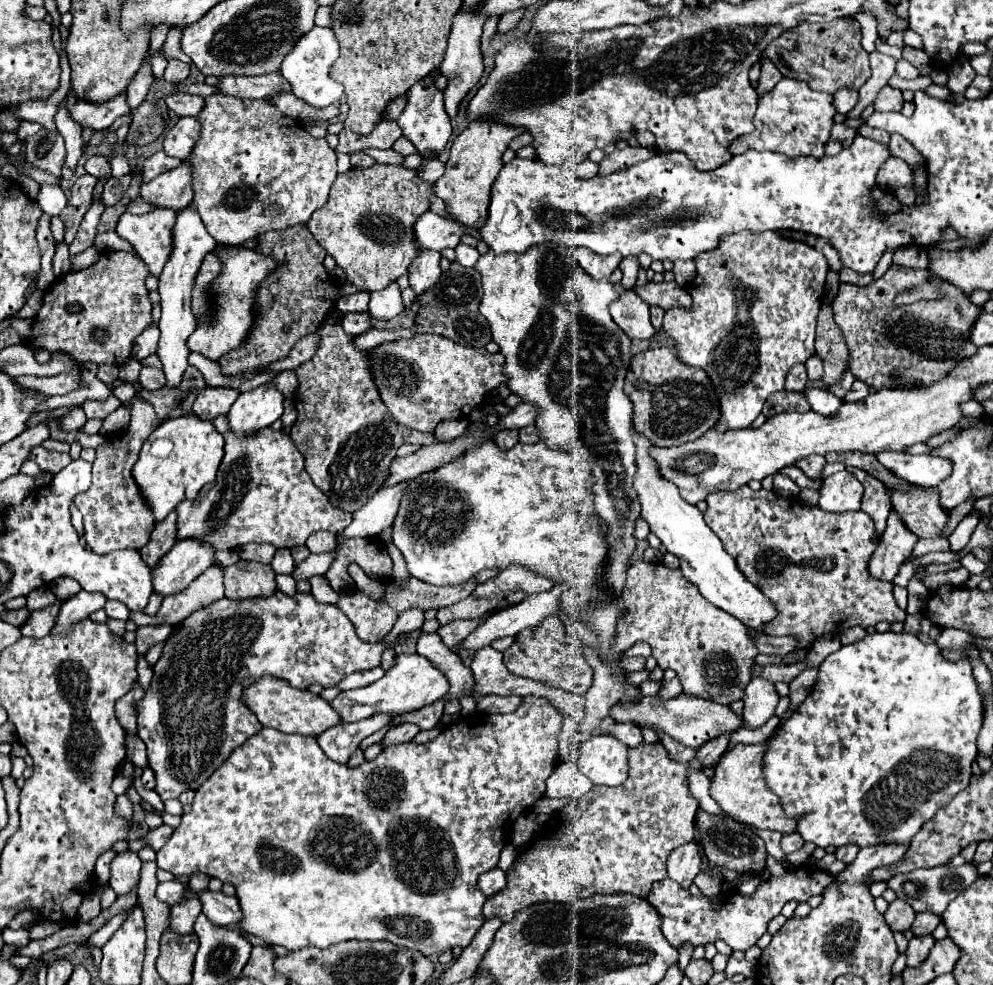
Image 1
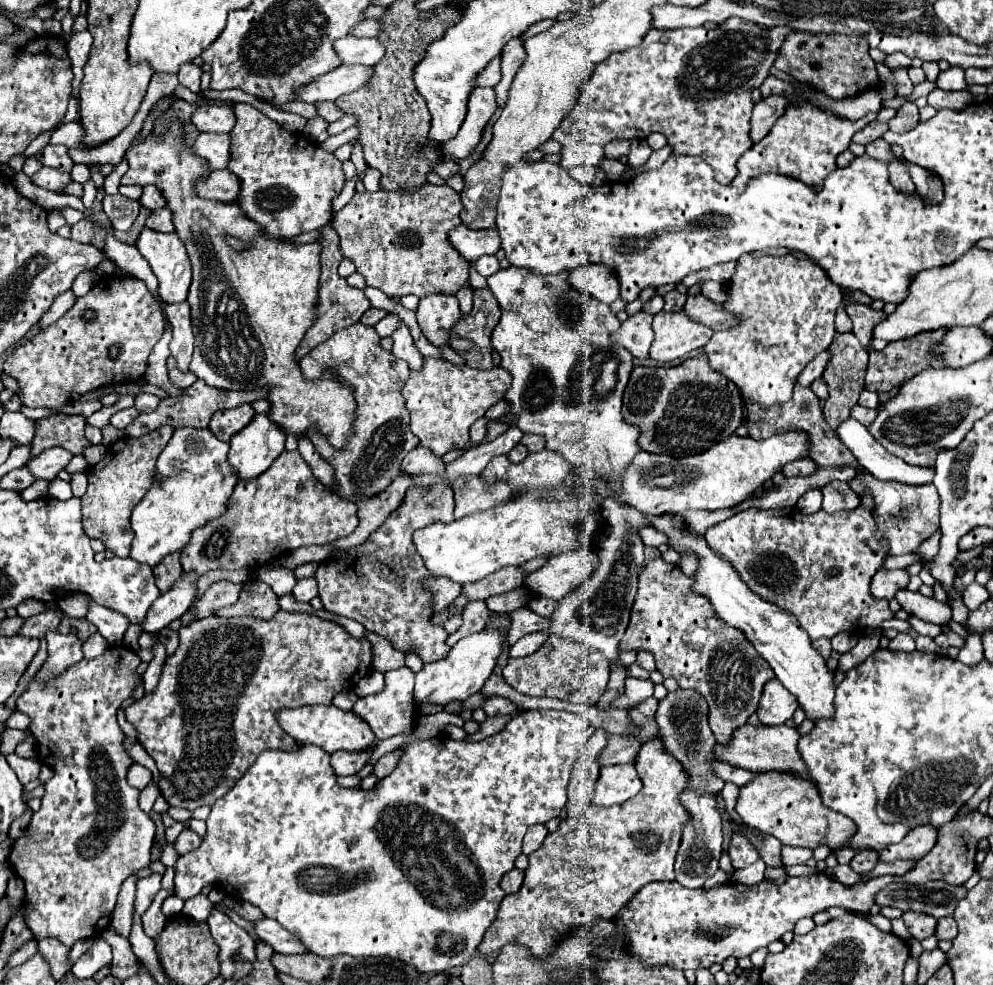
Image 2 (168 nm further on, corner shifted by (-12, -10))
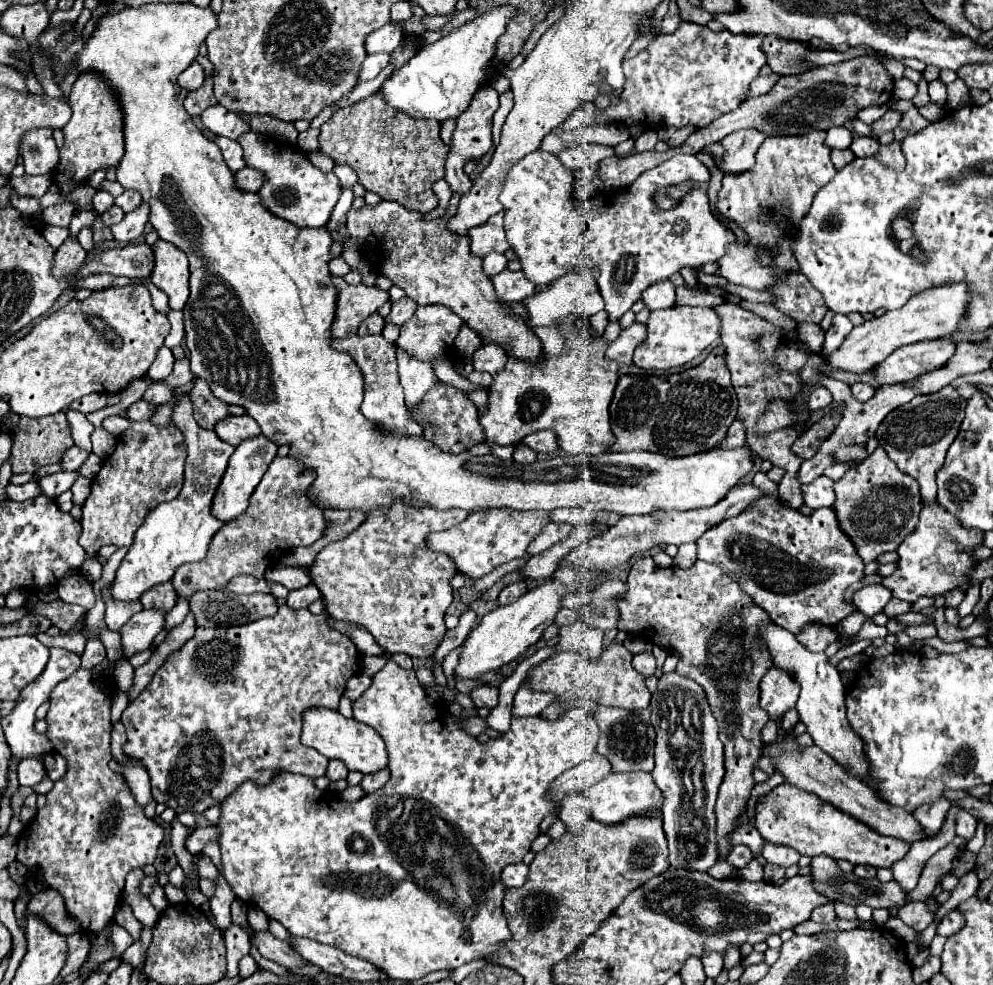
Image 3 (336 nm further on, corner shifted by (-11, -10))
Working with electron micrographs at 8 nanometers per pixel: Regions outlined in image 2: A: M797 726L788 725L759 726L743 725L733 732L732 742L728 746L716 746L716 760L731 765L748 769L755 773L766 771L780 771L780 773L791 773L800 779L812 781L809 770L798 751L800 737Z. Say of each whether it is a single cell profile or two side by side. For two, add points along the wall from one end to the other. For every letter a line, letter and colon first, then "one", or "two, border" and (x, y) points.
A: one

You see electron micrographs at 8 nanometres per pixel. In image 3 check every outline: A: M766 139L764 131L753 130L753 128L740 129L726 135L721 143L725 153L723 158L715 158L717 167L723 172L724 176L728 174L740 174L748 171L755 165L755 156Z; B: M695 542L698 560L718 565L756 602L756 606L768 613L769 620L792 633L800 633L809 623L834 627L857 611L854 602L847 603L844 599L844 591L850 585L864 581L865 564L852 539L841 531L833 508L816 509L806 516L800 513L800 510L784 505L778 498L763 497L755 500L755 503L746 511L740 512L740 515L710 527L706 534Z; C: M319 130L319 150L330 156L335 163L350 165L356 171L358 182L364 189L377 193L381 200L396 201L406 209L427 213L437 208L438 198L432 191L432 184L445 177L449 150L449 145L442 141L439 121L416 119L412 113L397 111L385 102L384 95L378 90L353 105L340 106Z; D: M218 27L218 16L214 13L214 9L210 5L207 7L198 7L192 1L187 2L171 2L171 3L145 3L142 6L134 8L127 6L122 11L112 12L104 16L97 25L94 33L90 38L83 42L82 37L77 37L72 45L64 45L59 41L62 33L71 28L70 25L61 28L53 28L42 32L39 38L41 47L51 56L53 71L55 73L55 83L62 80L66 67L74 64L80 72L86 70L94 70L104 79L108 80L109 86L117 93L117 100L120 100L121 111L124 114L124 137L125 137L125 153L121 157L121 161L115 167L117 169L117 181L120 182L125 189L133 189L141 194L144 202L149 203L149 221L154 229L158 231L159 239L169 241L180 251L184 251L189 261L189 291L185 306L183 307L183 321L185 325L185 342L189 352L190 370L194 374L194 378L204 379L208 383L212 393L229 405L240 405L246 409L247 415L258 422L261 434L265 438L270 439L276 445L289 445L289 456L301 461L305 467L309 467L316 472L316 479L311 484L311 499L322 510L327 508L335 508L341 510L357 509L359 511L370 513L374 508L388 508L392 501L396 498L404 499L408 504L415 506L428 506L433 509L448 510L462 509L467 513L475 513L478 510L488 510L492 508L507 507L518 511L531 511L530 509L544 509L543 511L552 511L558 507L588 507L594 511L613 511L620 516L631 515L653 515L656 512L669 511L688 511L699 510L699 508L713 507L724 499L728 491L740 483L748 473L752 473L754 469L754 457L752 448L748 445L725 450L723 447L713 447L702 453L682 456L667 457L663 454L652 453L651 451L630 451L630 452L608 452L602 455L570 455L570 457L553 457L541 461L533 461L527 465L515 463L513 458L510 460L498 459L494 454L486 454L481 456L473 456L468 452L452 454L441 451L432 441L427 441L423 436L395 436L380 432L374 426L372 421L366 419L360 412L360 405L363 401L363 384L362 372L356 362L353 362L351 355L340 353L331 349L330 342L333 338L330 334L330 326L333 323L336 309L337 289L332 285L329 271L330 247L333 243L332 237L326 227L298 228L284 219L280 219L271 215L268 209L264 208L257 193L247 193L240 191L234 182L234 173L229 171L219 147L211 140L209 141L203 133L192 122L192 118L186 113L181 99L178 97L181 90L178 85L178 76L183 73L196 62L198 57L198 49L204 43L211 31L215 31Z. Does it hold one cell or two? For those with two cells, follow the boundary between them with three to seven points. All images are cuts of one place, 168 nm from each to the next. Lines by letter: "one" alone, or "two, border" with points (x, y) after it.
A: one
B: one
C: one
D: one

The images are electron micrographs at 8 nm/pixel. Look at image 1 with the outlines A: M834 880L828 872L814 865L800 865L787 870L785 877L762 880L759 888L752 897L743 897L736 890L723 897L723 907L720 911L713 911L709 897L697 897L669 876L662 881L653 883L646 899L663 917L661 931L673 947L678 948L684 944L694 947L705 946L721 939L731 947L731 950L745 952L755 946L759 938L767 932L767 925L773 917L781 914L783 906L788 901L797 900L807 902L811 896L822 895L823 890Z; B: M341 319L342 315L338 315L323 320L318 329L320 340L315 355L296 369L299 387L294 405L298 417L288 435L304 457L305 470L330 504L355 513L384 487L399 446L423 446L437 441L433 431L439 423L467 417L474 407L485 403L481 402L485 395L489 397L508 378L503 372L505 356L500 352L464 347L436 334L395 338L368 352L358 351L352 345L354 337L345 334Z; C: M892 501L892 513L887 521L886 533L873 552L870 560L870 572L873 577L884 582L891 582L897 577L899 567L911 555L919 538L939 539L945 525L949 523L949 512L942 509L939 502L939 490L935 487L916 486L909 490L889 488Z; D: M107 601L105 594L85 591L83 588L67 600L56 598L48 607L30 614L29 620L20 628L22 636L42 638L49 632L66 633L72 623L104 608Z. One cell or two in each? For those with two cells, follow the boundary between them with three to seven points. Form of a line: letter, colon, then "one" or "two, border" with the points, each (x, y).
A: one
B: two, border (366, 352), (369, 373), (389, 414), (404, 426), (432, 433)
C: two, border (892, 510), (894, 509), (907, 527), (920, 537)
D: two, border (64, 600), (54, 620), (52, 631)

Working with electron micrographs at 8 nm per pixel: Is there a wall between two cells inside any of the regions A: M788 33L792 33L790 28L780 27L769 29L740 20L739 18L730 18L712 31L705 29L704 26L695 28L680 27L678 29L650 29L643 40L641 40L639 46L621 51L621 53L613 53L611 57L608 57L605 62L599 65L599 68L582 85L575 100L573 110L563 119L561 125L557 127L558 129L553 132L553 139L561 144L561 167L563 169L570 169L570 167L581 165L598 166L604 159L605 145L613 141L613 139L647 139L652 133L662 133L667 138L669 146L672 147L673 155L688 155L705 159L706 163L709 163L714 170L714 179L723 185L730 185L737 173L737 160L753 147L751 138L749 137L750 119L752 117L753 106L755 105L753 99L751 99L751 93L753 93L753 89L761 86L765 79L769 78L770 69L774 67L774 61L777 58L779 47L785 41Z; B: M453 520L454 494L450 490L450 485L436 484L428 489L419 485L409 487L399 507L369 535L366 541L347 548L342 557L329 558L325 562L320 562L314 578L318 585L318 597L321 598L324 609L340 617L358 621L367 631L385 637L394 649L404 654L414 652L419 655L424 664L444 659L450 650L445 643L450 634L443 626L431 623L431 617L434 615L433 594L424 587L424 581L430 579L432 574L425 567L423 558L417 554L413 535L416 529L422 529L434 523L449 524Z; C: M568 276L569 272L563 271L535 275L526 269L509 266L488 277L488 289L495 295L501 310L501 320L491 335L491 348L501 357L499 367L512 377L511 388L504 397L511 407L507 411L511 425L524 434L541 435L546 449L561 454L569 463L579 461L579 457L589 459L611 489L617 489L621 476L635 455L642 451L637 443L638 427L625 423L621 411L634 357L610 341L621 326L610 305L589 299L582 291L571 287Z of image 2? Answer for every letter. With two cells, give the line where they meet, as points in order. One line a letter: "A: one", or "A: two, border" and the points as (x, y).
A: one
B: one
C: one

